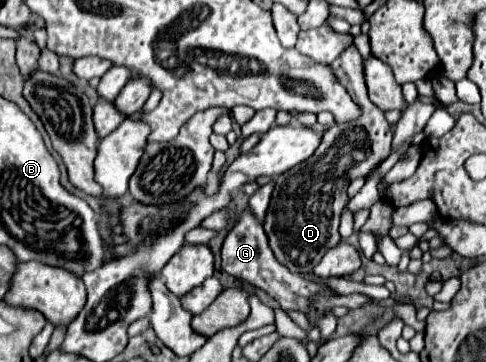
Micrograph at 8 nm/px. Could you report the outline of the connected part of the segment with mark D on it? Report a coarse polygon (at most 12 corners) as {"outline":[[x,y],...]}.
{"outline":[[355,45],[331,63],[361,105],[277,177],[265,233],[307,273],[341,241],[347,187],[389,157]]}

